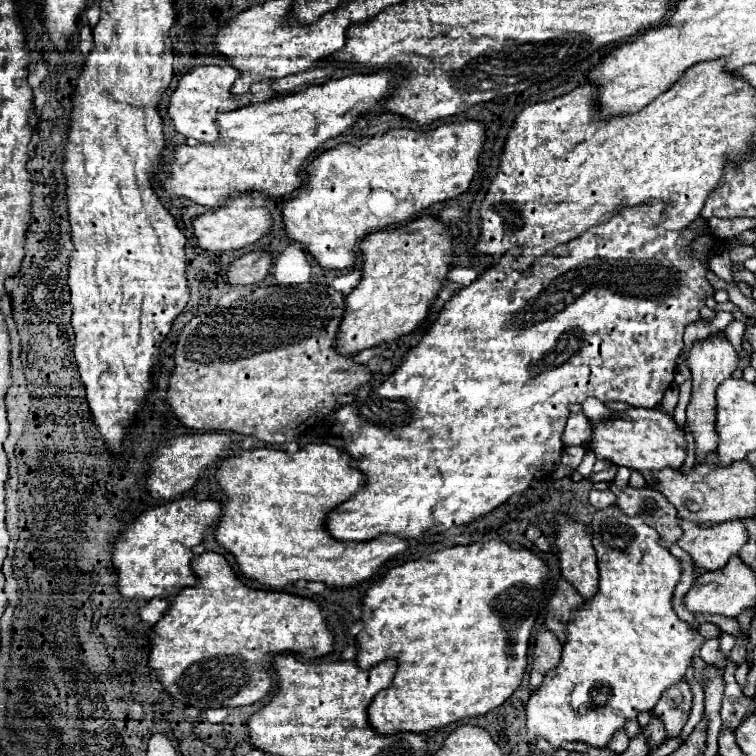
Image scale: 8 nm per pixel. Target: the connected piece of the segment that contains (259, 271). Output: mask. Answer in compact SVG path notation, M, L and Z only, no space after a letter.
M248 252L234 260L224 276L224 282L230 286L250 286L268 274L272 266L272 254L270 252Z

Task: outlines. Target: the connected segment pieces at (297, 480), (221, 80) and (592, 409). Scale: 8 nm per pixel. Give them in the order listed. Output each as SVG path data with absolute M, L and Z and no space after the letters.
M310 444L296 454L288 454L276 448L256 448L238 456L226 458L218 470L216 480L226 494L226 506L220 516L214 538L226 552L234 554L240 572L248 580L256 580L270 590L284 588L298 580L314 580L330 586L354 586L368 580L388 558L406 550L406 540L392 534L382 534L370 542L338 542L332 540L324 522L326 512L348 500L364 484L364 474L350 466L350 456L328 444Z
M196 66L192 70L188 70L180 80L176 90L170 96L170 102L166 106L168 110L168 118L172 120L176 132L180 132L186 138L194 138L198 142L214 142L218 136L218 128L214 124L216 116L220 112L228 112L228 110L236 110L254 102L266 102L270 98L274 98L274 92L270 88L272 80L262 80L250 86L250 90L246 94L234 96L230 92L230 86L234 84L234 80L238 78L238 72L232 66Z
M590 398L590 400L582 402L582 412L586 414L586 418L600 422L600 420L608 418L608 414L610 414L612 410L610 410L610 408L606 408L606 406L604 406L600 400L594 400L594 398Z

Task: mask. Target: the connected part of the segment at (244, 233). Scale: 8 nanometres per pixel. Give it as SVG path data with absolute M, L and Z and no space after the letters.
M248 196L236 198L232 202L226 202L220 208L214 208L212 212L200 214L192 220L194 234L198 238L198 246L208 252L228 252L228 250L240 250L248 244L254 244L270 230L270 212L266 208L256 206Z

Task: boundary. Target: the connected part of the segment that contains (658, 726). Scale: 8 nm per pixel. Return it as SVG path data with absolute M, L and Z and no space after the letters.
M654 714L650 716L648 726L644 728L644 736L646 736L646 740L648 740L650 748L658 748L658 746L664 742L664 738L666 738L664 724L662 724L662 722L660 722L660 718L656 718Z

